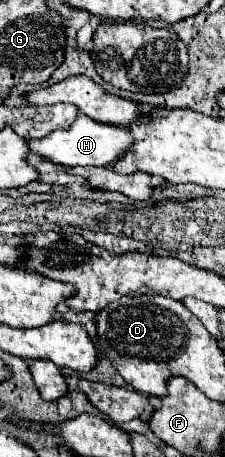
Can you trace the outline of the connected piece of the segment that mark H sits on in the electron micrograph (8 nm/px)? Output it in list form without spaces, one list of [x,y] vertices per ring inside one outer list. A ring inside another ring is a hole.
[[[78,114],[70,128],[54,130],[46,138],[40,138],[40,140],[28,140],[30,152],[44,156],[46,160],[52,160],[54,164],[60,164],[66,168],[70,166],[108,166],[118,156],[122,156],[130,148],[130,144],[132,144],[132,138],[126,132],[126,128],[114,126],[114,124],[100,124],[84,114]]]

